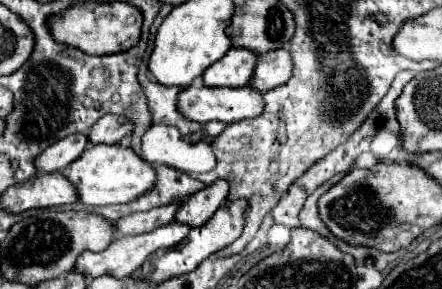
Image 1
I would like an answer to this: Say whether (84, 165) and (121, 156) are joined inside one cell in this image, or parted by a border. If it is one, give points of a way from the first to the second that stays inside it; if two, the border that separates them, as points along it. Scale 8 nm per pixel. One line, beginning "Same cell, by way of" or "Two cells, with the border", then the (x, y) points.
Same cell, by way of (93, 179), (117, 164)

